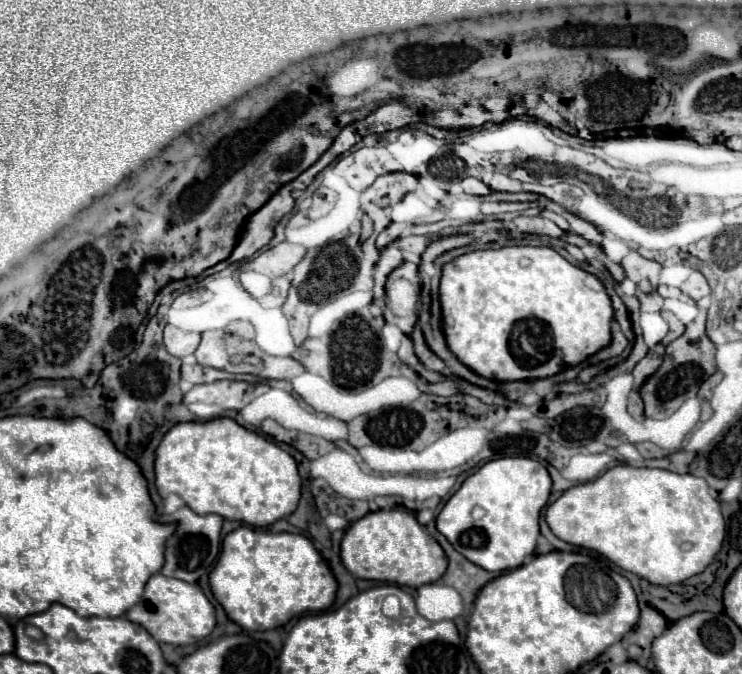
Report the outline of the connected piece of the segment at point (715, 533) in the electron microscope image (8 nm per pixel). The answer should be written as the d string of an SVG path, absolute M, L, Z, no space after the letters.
M618 464L596 480L566 490L546 508L546 522L560 540L596 550L618 568L660 586L680 584L686 578L704 572L720 552L722 540L726 536L720 502L714 498L704 478L658 468L632 468L626 464Z

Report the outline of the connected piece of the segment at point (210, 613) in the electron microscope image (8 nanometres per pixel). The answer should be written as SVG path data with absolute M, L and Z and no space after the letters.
M154 574L144 590L144 600L126 612L128 620L142 624L158 642L188 646L206 638L216 626L216 612L210 600L204 596L198 584L186 584L182 580L166 578L162 574Z

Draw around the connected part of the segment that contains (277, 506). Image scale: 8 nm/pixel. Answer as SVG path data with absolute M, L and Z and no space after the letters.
M214 418L208 422L184 422L172 426L156 448L154 470L156 488L162 498L174 492L198 514L220 514L226 520L238 520L258 528L272 526L276 520L290 516L300 500L302 480L296 460L278 444L252 430L246 430L232 418Z

